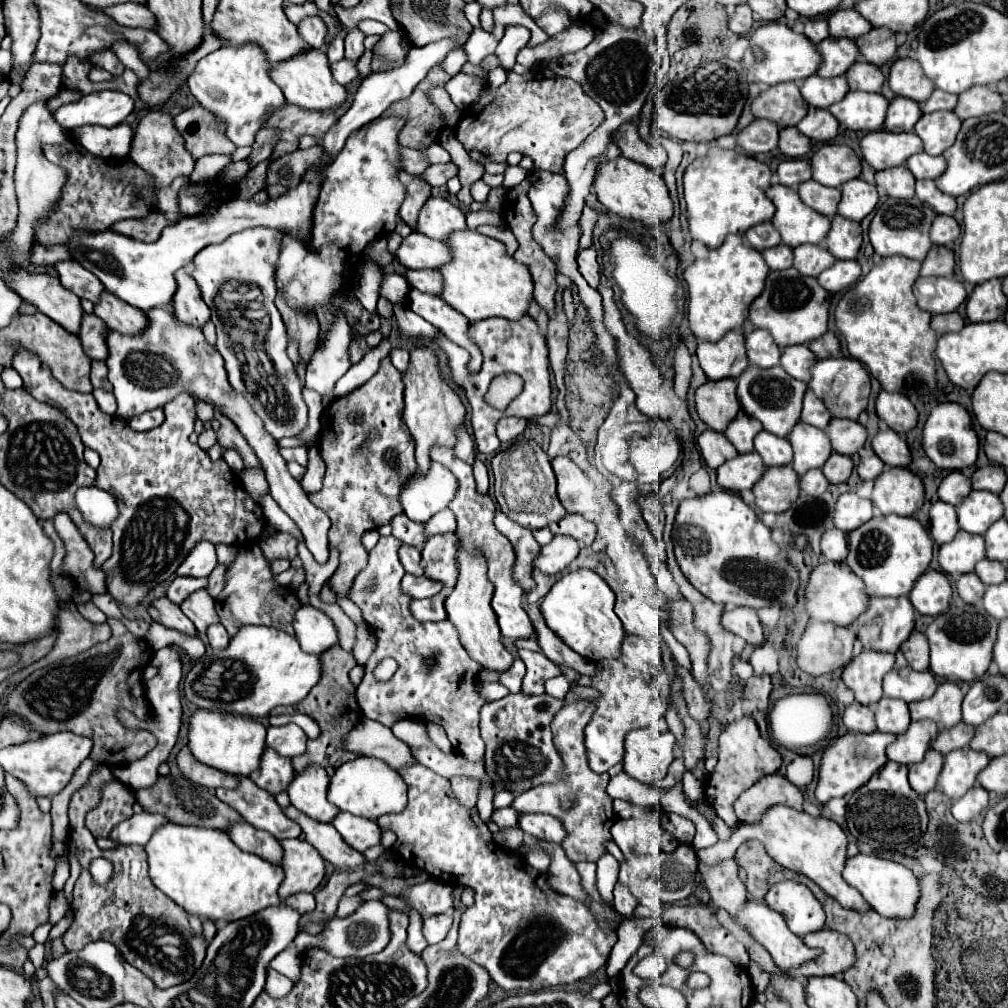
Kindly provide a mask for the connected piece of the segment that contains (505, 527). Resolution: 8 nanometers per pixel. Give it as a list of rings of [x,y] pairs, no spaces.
[[[503,511],[495,513],[495,527],[507,535],[509,539],[513,539],[511,543],[517,549],[517,563],[515,563],[515,575],[519,585],[523,587],[523,591],[527,593],[535,583],[531,579],[531,561],[537,555],[537,551],[541,549],[541,545],[535,541],[533,533],[517,523],[513,523]]]

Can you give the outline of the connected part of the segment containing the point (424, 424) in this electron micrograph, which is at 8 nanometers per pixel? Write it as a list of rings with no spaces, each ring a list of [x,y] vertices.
[[[413,349],[411,351],[411,367],[403,375],[403,381],[405,381],[403,419],[415,439],[415,457],[417,457],[419,471],[429,471],[429,467],[431,467],[429,451],[435,445],[449,447],[449,449],[455,447],[455,443],[457,443],[455,431],[465,421],[465,405],[461,403],[459,395],[443,381],[439,367],[437,367],[437,357],[429,349]]]

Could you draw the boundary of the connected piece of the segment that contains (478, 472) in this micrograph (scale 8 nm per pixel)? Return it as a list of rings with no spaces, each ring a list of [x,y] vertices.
[[[475,461],[475,465],[473,465],[473,471],[475,471],[475,479],[477,479],[477,487],[479,487],[479,491],[483,493],[483,491],[487,491],[487,487],[489,487],[489,477],[487,477],[487,467],[483,465],[483,461]]]

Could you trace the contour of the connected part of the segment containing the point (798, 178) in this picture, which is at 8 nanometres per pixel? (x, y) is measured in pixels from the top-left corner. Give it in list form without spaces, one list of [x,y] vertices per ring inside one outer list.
[[[787,159],[777,167],[779,183],[787,187],[797,187],[803,181],[811,179],[811,165],[805,159]]]

